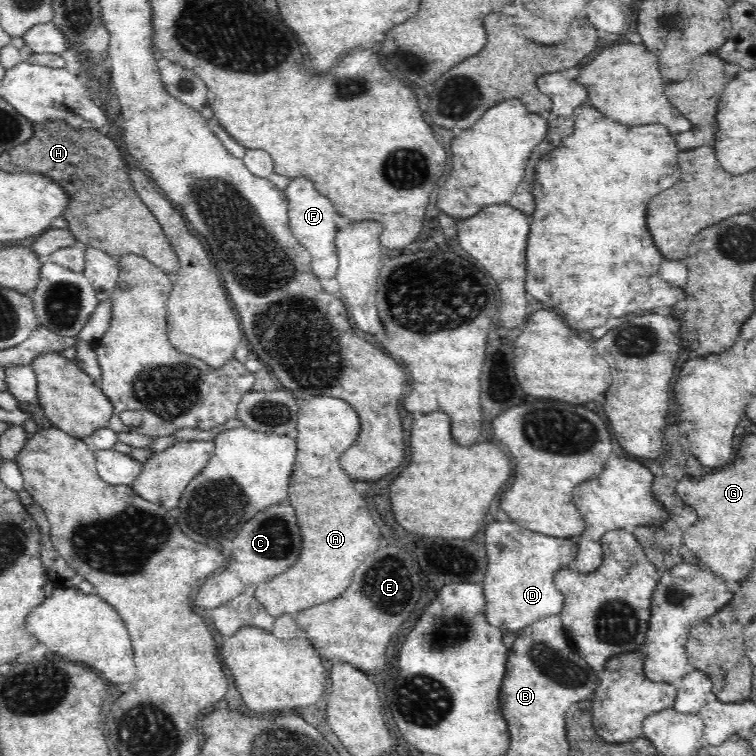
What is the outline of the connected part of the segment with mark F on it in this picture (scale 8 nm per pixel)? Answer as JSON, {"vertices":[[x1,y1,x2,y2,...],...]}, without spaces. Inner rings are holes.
{"vertices":[[299,175,292,178,285,188,289,199,289,223,294,237,301,246,310,254,314,274,319,278,322,289,328,294,335,294,339,291,339,282,335,278,338,270,339,255,336,247,337,230,334,219,338,212,335,210,332,201,326,198,314,188,314,184,305,176],[324,278,334,278,334,282,322,282],[326,286,338,286,338,290,326,290]]}

